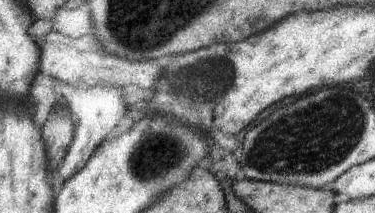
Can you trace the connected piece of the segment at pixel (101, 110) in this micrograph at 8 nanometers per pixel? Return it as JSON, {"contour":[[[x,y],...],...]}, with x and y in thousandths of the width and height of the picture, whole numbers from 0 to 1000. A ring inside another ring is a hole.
{"contour":[[[101,347],[91,366],[91,394],[80,394],[80,469],[96,488],[123,488],[123,479],[149,479],[160,469],[176,479],[184,526],[197,545],[200,620],[189,676],[179,700],[171,751],[155,798],[144,798],[144,911],[165,873],[165,854],[205,808],[237,751],[240,723],[272,671],[291,620],[315,582],[320,554],[344,540],[339,488],[331,484],[331,432],[320,408],[296,399],[253,399],[245,408],[203,413],[184,390],[147,376],[141,362]]]}

